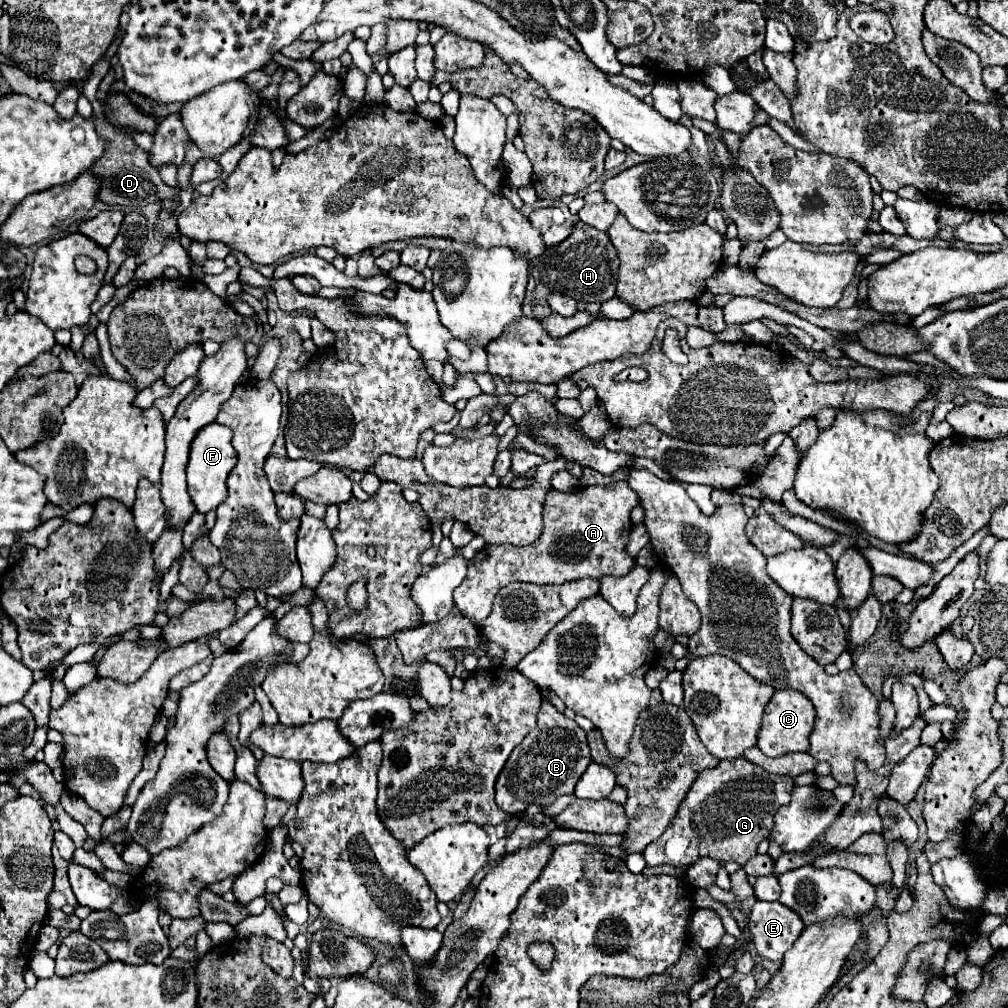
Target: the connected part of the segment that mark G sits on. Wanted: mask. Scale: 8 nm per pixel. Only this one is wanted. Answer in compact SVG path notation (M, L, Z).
M735 757L719 761L717 767L705 769L697 775L669 829L643 851L647 867L687 867L701 857L711 857L719 863L747 863L757 855L757 845L769 835L779 807L791 801L793 787L791 777L765 773L765 769L747 759Z

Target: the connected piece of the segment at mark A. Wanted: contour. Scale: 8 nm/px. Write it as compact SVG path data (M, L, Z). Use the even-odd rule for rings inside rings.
M627 481L611 485L579 487L579 491L561 493L551 489L543 509L543 535L529 547L497 547L485 545L467 565L467 577L455 589L455 607L471 619L475 627L481 627L487 619L493 597L501 587L513 581L527 581L539 585L561 585L573 579L599 579L601 575L625 575L635 567L625 551L625 543L631 533L629 513L637 505L637 493Z

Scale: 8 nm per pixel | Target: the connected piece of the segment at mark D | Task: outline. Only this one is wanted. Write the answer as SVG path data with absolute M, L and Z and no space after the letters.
M123 36L116 37L105 55L93 66L92 72L85 82L83 94L90 101L93 108L93 119L97 125L97 135L101 139L105 139L105 151L103 157L93 163L93 167L89 169L91 175L95 179L99 179L99 191L97 191L97 199L101 199L105 205L121 205L121 207L137 207L137 205L149 205L149 203L157 203L157 201L165 201L165 199L173 199L175 197L175 189L171 189L169 185L163 183L159 171L153 171L153 167L149 167L147 161L147 151L143 151L141 147L137 147L131 139L131 135L113 129L105 115L103 115L103 105L97 100L96 94L99 85L110 69L110 59L117 53L117 49L121 44Z

